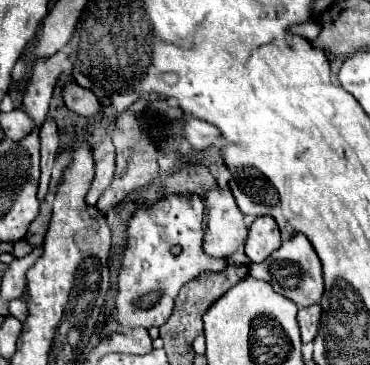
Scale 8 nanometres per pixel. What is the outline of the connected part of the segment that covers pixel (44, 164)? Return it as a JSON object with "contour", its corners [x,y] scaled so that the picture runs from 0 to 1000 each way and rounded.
{"contour":[[[127,323],[116,334],[105,378],[111,378],[111,499],[105,499],[100,542],[111,553],[122,542],[122,532],[127,532],[127,510],[132,510],[132,488],[138,488],[138,460],[143,460],[149,427],[159,416],[159,367],[154,367],[154,345],[149,345],[149,334],[138,323]]]}

